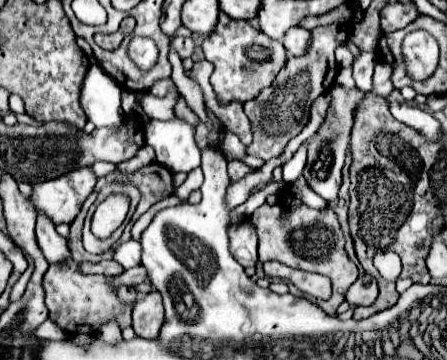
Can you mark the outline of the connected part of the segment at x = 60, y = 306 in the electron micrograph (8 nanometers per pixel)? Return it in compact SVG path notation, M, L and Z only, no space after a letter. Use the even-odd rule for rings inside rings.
M89 201L83 205L79 217L71 223L71 233L69 233L69 249L71 249L71 259L67 259L63 265L51 265L43 277L43 289L45 289L45 305L49 309L49 319L55 321L63 331L69 333L69 323L73 325L85 325L89 333L97 333L101 323L107 323L109 319L117 319L119 327L131 325L131 307L125 307L117 299L117 289L107 285L105 277L101 275L83 275L79 271L79 265L83 261L101 261L101 259L111 259L111 251L103 255L89 255L83 245L81 245L81 229L83 221L89 209Z

